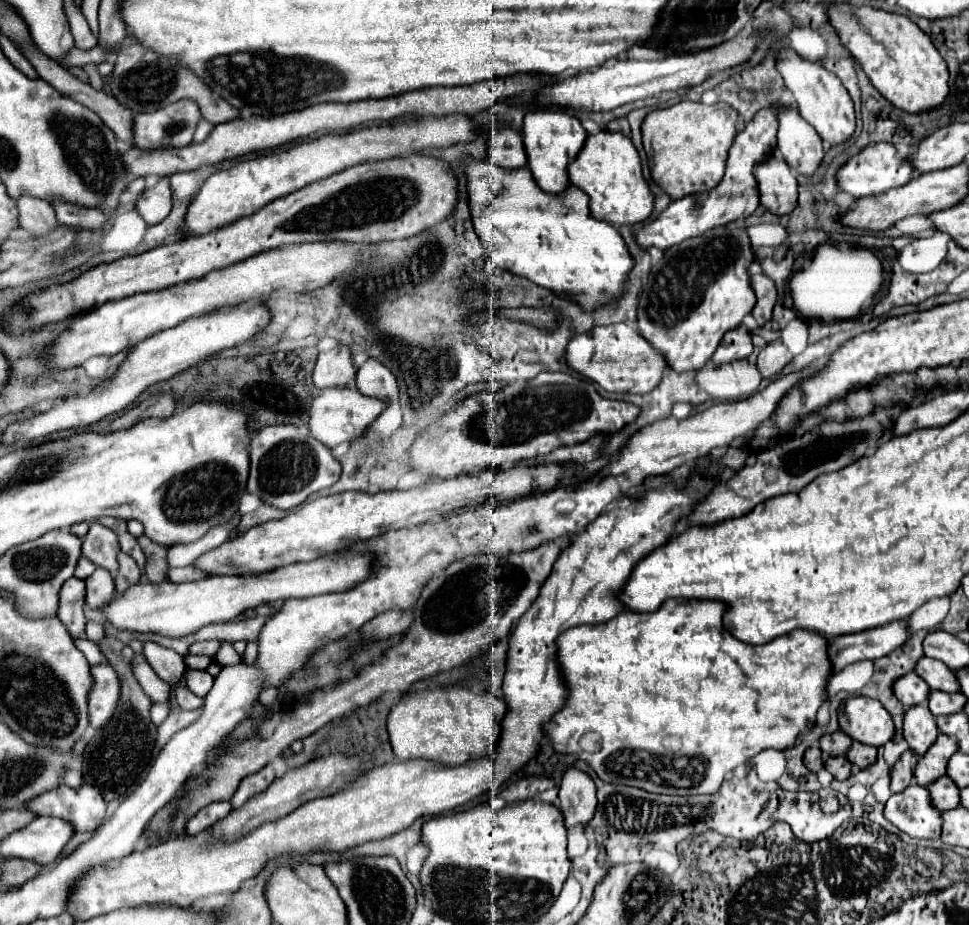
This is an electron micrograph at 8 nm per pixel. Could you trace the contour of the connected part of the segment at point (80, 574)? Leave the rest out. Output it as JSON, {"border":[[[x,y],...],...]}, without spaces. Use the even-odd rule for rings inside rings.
{"border":[[[82,557],[78,561],[78,565],[76,565],[76,577],[86,579],[86,577],[90,577],[94,573],[94,569],[96,569],[96,565],[92,561],[86,561],[86,557]]]}

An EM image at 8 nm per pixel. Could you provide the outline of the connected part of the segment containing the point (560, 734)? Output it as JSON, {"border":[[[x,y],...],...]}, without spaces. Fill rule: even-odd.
{"border":[[[670,599],[664,601],[662,607],[654,613],[632,613],[620,611],[616,617],[596,625],[578,625],[564,631],[556,641],[556,661],[568,687],[568,699],[564,707],[552,715],[550,721],[542,725],[546,739],[550,741],[552,749],[560,755],[574,755],[580,761],[586,761],[596,775],[612,785],[628,785],[638,787],[648,793],[660,795],[700,795],[700,793],[714,793],[720,789],[724,777],[736,769],[738,765],[746,763],[752,755],[760,753],[762,749],[788,749],[796,745],[798,733],[804,731],[806,719],[816,719],[818,707],[824,703],[824,687],[830,677],[830,659],[826,657],[826,639],[814,637],[814,633],[802,633],[802,629],[782,635],[768,643],[754,645],[742,643],[736,637],[730,637],[726,629],[722,629],[722,605],[712,600]],[[664,739],[674,739],[668,749],[664,747]]]}

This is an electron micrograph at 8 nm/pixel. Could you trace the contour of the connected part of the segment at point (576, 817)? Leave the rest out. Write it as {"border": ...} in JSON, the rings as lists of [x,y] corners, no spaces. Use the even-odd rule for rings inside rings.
{"border":[[[568,769],[560,781],[560,811],[564,815],[564,823],[568,829],[586,827],[592,821],[596,811],[596,789],[594,781],[578,769]]]}

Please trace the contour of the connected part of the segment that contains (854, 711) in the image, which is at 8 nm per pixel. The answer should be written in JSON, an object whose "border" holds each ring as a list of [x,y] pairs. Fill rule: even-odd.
{"border":[[[848,697],[838,711],[840,729],[866,745],[884,745],[894,735],[894,723],[886,709],[870,697]]]}

